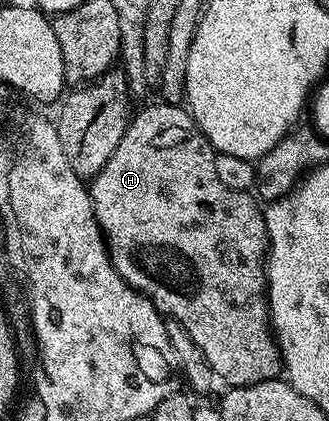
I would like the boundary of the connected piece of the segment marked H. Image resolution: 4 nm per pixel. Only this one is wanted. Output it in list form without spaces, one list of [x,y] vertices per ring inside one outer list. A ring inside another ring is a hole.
[[[158,103],[159,105],[147,105],[139,114],[130,118],[127,130],[121,135],[121,143],[117,143],[117,151],[109,155],[109,163],[101,167],[96,177],[90,178],[89,192],[91,206],[95,212],[95,218],[99,229],[107,242],[107,252],[111,254],[113,267],[137,292],[142,293],[155,305],[160,313],[170,320],[181,323],[185,331],[189,331],[189,339],[201,347],[201,355],[213,367],[213,371],[219,376],[220,382],[228,386],[252,385],[262,381],[274,381],[280,376],[283,359],[279,356],[279,345],[275,342],[275,334],[271,327],[271,313],[267,309],[267,270],[265,258],[267,256],[267,224],[263,218],[264,210],[259,209],[260,202],[251,193],[233,191],[221,183],[217,175],[216,151],[207,142],[206,135],[197,127],[190,112],[179,103]]]

